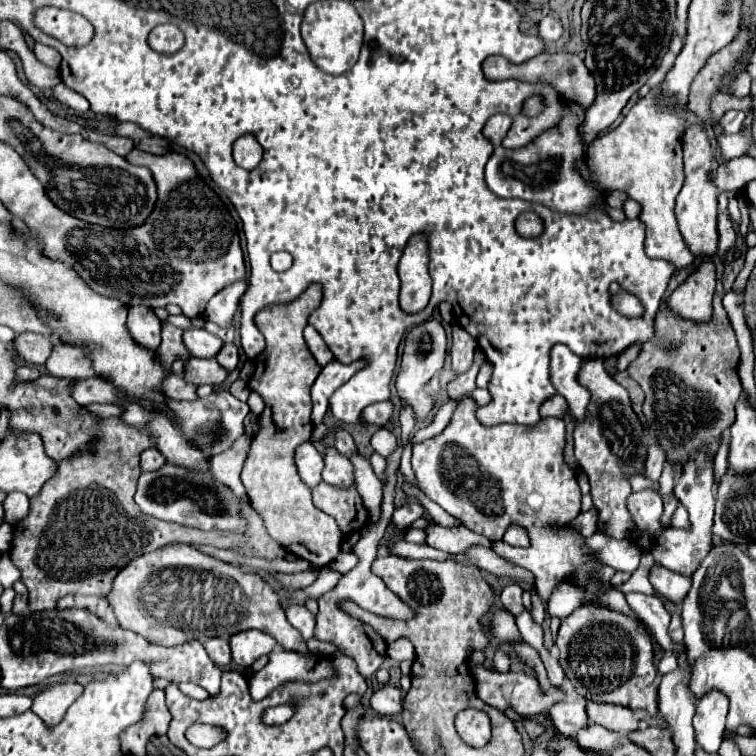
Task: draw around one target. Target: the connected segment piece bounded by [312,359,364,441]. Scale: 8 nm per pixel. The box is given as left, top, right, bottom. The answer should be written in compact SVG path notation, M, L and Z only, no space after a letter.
M332 359L326 367L322 367L318 379L312 385L312 401L314 401L312 441L318 441L319 439L322 441L330 435L330 429L322 423L324 415L326 415L326 409L328 409L328 399L340 385L344 385L362 367L364 367L362 359L356 361L356 363L350 363L350 365L344 365L340 361Z

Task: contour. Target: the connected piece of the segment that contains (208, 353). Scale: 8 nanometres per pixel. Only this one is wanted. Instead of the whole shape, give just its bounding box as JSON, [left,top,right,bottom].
[184,329,224,357]

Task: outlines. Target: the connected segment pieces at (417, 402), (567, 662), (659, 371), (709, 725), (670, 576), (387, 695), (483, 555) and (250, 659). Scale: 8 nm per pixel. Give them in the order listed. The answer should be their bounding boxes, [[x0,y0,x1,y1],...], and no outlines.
[[396,319,446,421],[556,605,658,715],[628,295,742,467],[694,689,728,753],[650,565,692,603],[370,683,402,715],[452,545,534,583],[230,631,276,669]]

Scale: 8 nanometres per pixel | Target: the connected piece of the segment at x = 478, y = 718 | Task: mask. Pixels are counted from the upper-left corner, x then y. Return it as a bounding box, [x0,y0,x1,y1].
[456,709,492,747]

